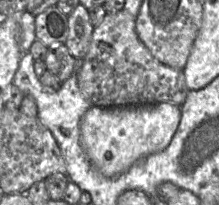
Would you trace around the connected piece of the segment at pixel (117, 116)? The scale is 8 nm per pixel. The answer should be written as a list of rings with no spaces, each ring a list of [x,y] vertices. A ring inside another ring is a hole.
[[[172,103],[117,107],[91,106],[81,117],[80,138],[84,151],[105,177],[118,176],[138,159],[163,151],[171,142],[181,119],[181,107]]]

